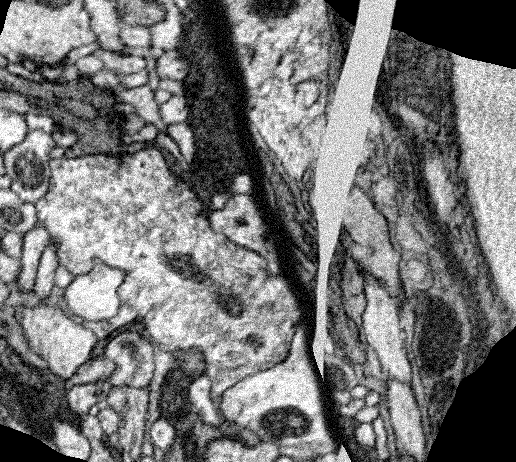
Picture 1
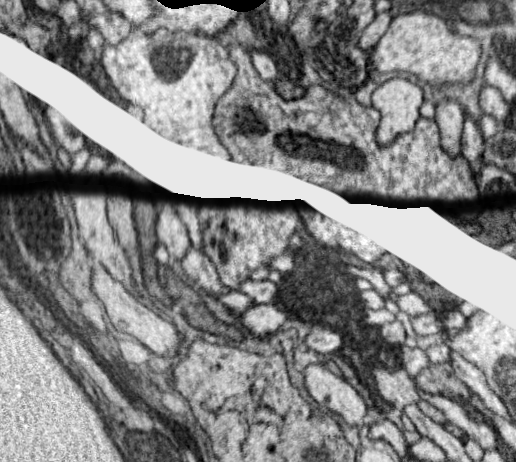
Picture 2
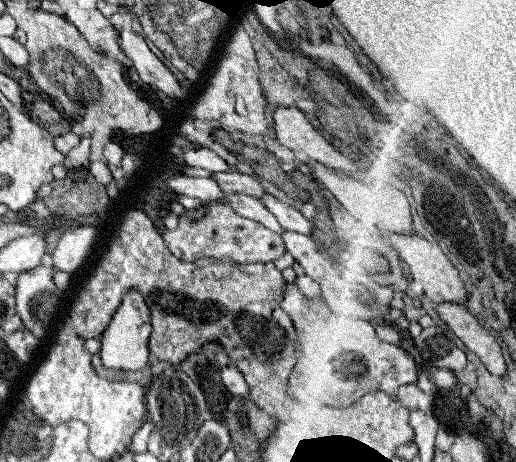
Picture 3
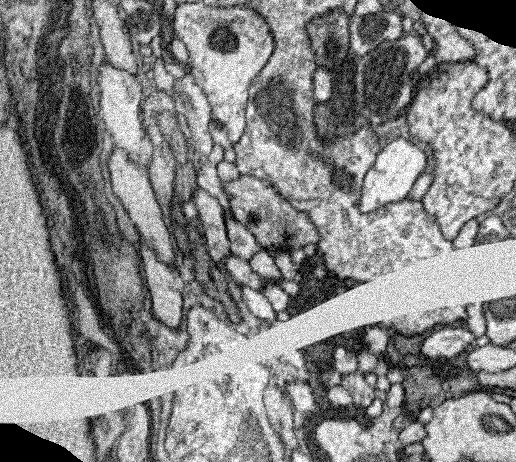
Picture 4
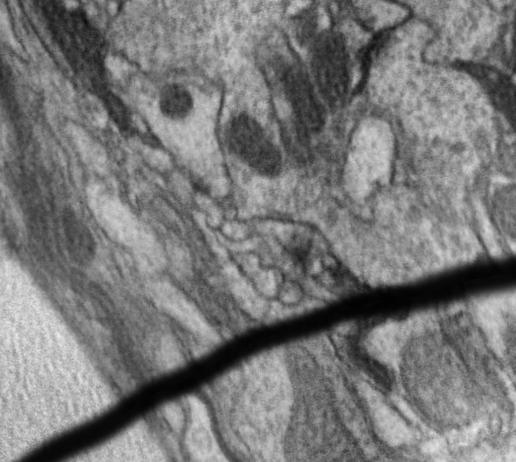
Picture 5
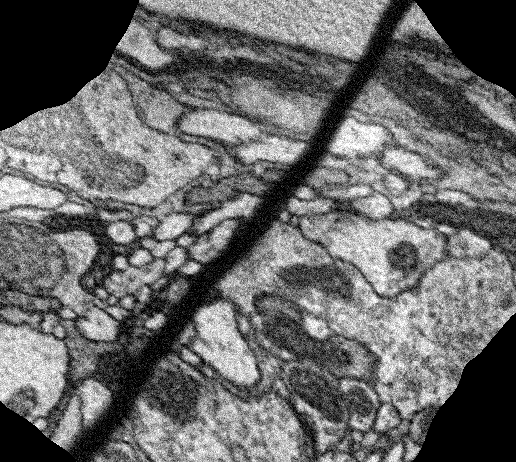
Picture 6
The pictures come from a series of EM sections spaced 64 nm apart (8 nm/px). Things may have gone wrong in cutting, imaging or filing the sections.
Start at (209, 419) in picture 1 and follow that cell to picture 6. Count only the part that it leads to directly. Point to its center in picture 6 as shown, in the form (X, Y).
(315, 328)

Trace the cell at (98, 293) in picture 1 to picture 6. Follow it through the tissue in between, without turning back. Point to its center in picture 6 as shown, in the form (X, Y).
(220, 345)

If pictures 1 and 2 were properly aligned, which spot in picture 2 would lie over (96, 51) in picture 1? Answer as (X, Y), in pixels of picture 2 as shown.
(451, 333)

